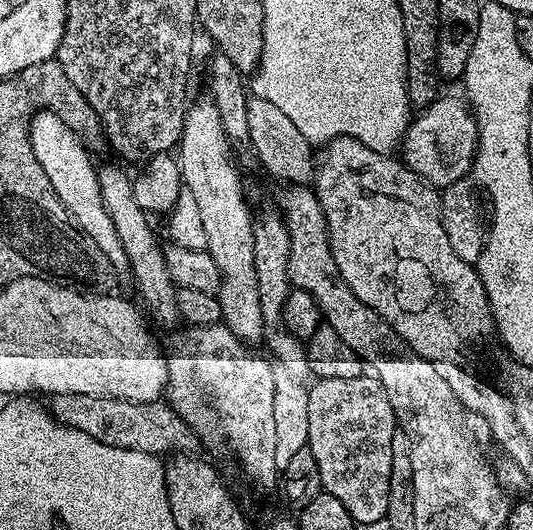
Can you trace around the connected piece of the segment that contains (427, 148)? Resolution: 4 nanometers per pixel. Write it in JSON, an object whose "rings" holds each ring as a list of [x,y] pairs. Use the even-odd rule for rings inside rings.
{"rings":[[[434,96],[418,112],[421,114],[404,126],[405,138],[399,141],[399,157],[403,164],[437,187],[462,180],[470,172],[472,157],[477,149],[477,122],[473,119],[470,106],[458,97]]]}

